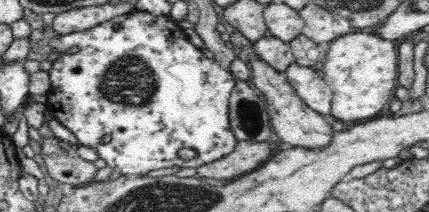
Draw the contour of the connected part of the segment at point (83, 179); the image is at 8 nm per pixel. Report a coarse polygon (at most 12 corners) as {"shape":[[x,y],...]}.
{"shape":[[54,136],[41,147],[53,180],[75,187],[99,168],[78,146]]}

